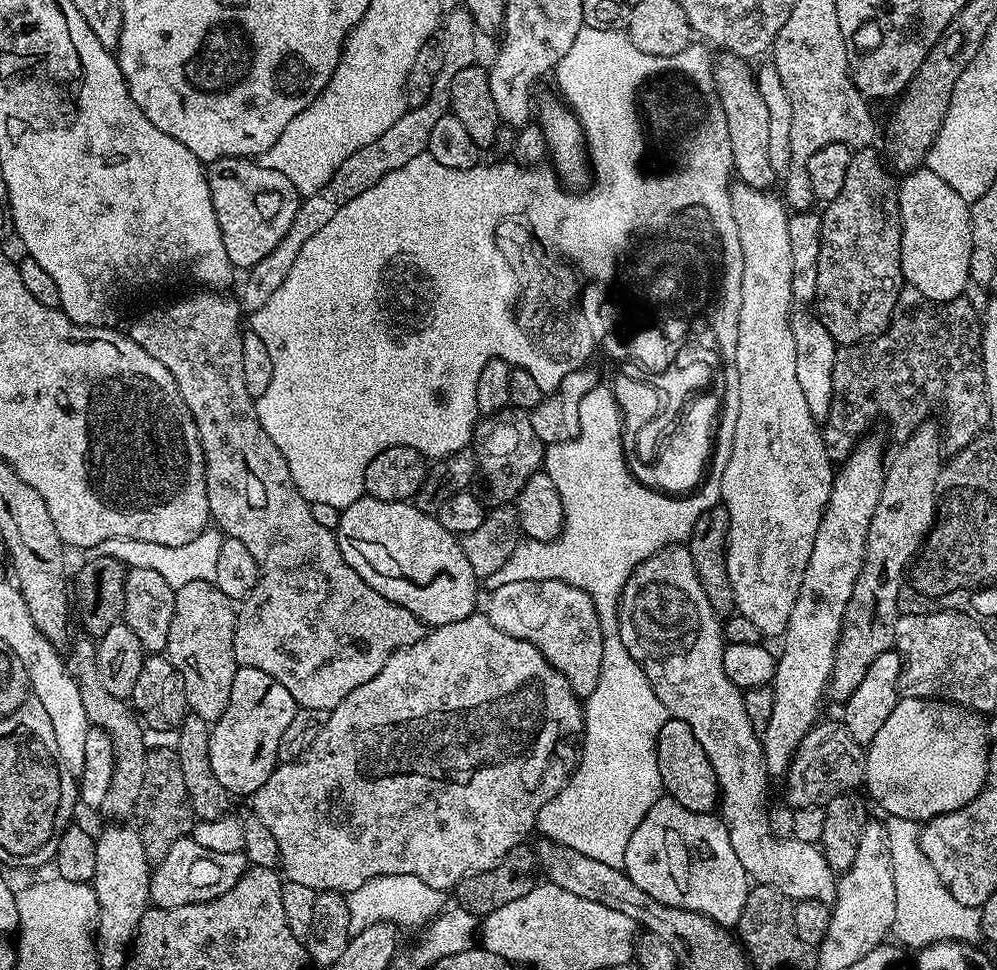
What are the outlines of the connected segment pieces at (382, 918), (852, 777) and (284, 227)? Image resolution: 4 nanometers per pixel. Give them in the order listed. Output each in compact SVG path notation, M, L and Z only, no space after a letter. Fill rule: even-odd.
M386 874L382 878L372 878L366 886L347 893L350 906L350 929L361 932L375 924L391 924L404 928L416 928L427 925L436 919L446 907L445 893L434 886L426 886L422 878L410 874Z
M839 719L817 723L806 734L793 754L786 775L783 777L784 800L789 809L802 806L823 808L838 794L856 792L864 783L866 774L865 745L850 738L850 730ZM825 723L825 724L824 724Z
M218 158L207 165L206 171L214 214L222 230L222 246L226 246L226 258L230 258L233 269L251 270L270 255L282 238L286 238L302 197L286 174L270 170L256 158Z

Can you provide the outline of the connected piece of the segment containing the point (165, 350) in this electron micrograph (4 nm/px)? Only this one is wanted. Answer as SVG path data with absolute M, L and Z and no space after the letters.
M196 290L193 296L184 296L181 300L166 305L165 308L156 308L153 312L138 317L132 324L130 335L134 342L138 342L138 346L142 346L152 358L158 358L158 362L162 362L162 366L166 366L166 370L170 370L170 374L174 374L174 380L178 382L178 390L194 418L200 445L204 451L206 498L211 523L227 539L242 542L242 546L246 546L246 550L250 550L250 554L254 554L254 562L258 562L260 567L260 577L254 590L250 590L250 594L238 604L236 633L234 634L234 658L237 665L242 668L266 670L266 674L270 674L270 678L278 678L278 682L282 682L282 686L286 686L286 690L290 690L290 698L294 698L297 706L331 712L338 706L338 702L342 702L342 698L346 698L346 694L350 694L350 690L358 690L358 686L362 686L362 682L370 682L370 678L374 678L374 674L378 674L378 670L382 670L382 666L386 666L390 654L394 654L406 646L414 646L414 642L421 640L425 634L426 625L417 616L410 614L410 610L406 610L406 606L398 606L394 602L390 602L390 598L382 598L382 594L378 594L378 590L374 590L374 586L366 586L366 582L362 582L362 578L349 566L346 558L342 558L342 550L336 541L335 531L321 526L315 521L312 506L298 490L298 486L290 474L290 466L286 462L286 458L282 458L282 450L278 450L278 446L274 446L270 434L266 434L266 430L262 430L262 422L256 413L255 399L246 390L246 382L242 375L244 332L242 327L240 328L239 320L239 316L242 316L242 305L235 295L224 295L228 294L220 290Z

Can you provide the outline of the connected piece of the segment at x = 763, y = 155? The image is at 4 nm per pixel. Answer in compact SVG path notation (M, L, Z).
M724 54L721 57L714 64L714 83L726 114L726 143L732 151L735 175L740 175L737 177L753 188L771 189L775 180L777 183L778 173L770 166L770 117L766 102L762 102L762 90L758 90L753 65L748 65L751 63L742 56Z

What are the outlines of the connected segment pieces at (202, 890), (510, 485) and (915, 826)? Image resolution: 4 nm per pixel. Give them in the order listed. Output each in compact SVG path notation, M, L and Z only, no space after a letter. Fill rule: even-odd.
M185 838L174 842L174 846L170 846L169 852L166 853L166 858L154 865L148 898L158 908L186 906L213 900L235 886L249 867L243 851L218 854L218 850L206 850L203 846L198 846L198 842Z
M505 410L495 418L479 425L474 436L474 455L479 475L488 483L488 492L496 502L515 501L516 495L526 486L526 482L541 471L546 446L534 434L527 415L516 410Z
M889 819L888 845L890 862L897 891L896 917L890 932L905 949L919 950L928 944L937 944L943 940L960 940L964 944L976 944L981 939L980 909L963 908L956 893L941 880L930 866L926 854L922 854L920 845L921 825L914 820Z

